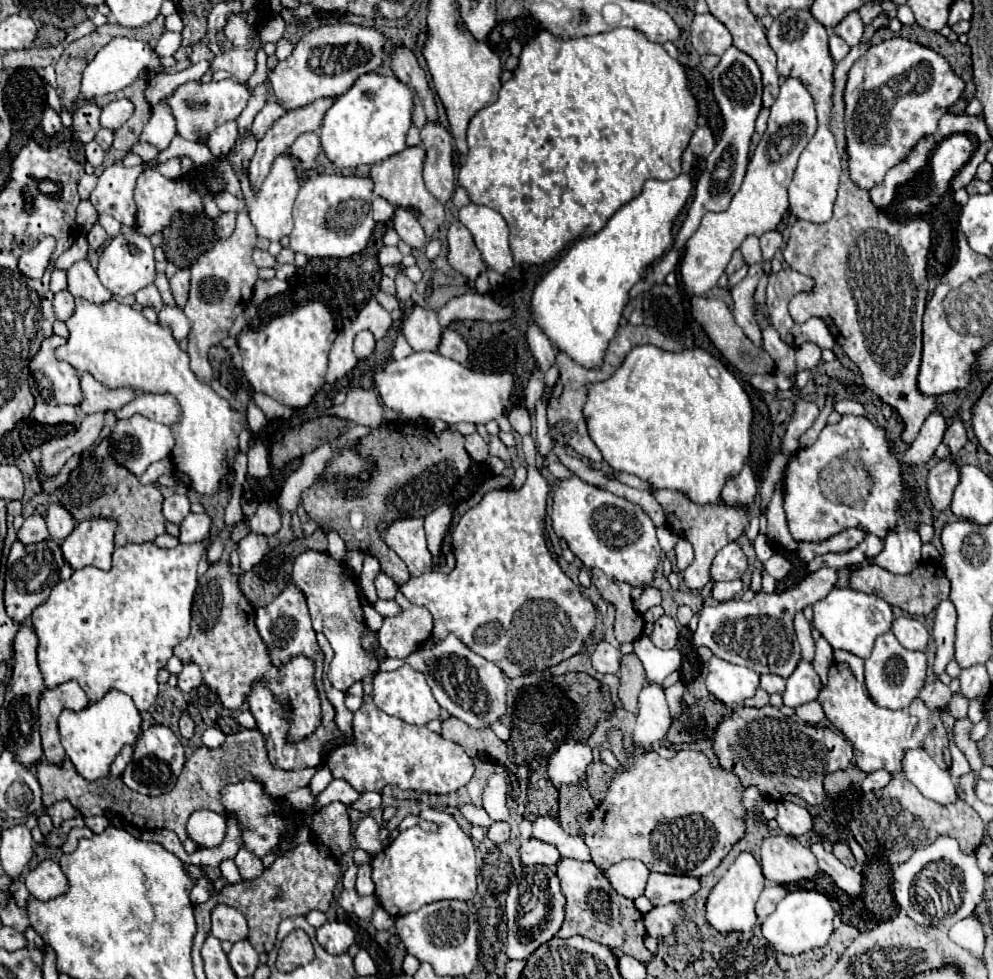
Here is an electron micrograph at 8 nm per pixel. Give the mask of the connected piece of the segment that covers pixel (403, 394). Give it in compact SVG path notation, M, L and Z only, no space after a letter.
M414 352L402 360L388 358L374 374L374 390L382 398L384 406L394 410L400 418L416 422L420 416L426 420L444 420L446 424L486 424L496 420L506 428L506 404L512 394L510 374L482 374L444 358L436 352Z

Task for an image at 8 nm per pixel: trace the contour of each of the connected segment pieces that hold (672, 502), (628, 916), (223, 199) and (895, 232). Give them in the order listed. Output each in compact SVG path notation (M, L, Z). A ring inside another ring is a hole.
M656 490L654 498L662 504L666 518L668 518L668 528L674 530L678 536L684 536L692 542L694 546L694 560L692 564L684 570L684 582L692 590L700 590L710 582L710 564L712 558L728 544L738 540L744 534L746 524L750 522L750 512L744 506L728 506L724 500L718 500L716 504L696 504L692 502L684 492L678 490Z
M560 858L556 864L556 876L560 880L560 890L564 894L566 906L564 906L564 924L560 932L556 934L558 938L570 938L570 936L584 936L590 938L598 944L604 944L612 950L612 954L622 956L628 954L640 962L650 962L652 954L644 948L644 924L642 924L642 914L636 910L634 902L616 894L612 890L610 882L606 876L598 872L594 862L580 862L572 858Z
M280 154L276 156L274 164L272 164L272 170L268 174L268 178L264 180L264 184L260 186L260 192L254 196L250 188L242 188L244 192L244 200L238 200L234 198L230 192L222 190L214 196L216 204L220 210L234 210L234 212L240 212L240 210L246 210L250 214L250 220L258 232L258 236L262 238L268 238L268 240L282 240L284 236L290 234L292 230L292 206L294 206L294 200L296 200L296 194L302 186L302 180L308 178L308 176L313 176L322 173L322 168L318 166L313 170L300 170L298 168L298 162L292 160L292 156L288 154Z
M886 12L878 14L866 26L862 42L852 46L846 58L840 60L834 70L832 130L842 156L842 176L838 198L834 202L834 216L826 224L798 220L790 230L790 238L782 254L790 268L816 278L816 290L810 294L796 294L790 300L792 320L802 324L812 316L818 316L828 324L834 340L860 368L864 386L898 412L904 424L900 436L902 442L912 444L924 420L936 410L934 398L920 394L916 386L916 374L922 356L922 314L928 296L926 262L930 250L930 226L922 218L892 220L872 204L868 190L860 188L850 178L844 136L844 90L848 70L854 60L858 60L870 48L874 32L888 26L888 22L890 16ZM852 252L858 252L858 256Z

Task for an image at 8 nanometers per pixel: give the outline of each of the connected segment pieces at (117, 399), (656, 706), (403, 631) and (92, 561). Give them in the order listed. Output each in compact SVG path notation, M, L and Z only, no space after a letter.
M82 372L80 374L80 384L82 384L82 392L84 398L78 404L78 408L84 414L94 414L94 412L116 412L122 406L126 406L128 402L132 402L136 398L136 390L132 386L122 386L122 388L108 388L104 384L100 384L98 380L94 380L92 374Z
M648 682L642 688L638 706L640 706L640 714L632 734L632 744L644 748L666 736L672 724L672 718L668 712L666 694L656 682Z
M400 592L394 598L402 612L398 616L384 618L380 628L380 642L388 658L404 660L426 636L432 632L432 614L428 610L408 602Z
M90 518L76 524L72 534L62 542L66 562L74 570L84 566L110 570L116 526L118 522L112 518Z

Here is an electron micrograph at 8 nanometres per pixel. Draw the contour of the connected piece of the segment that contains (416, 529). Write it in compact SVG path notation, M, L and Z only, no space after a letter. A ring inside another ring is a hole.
M400 520L382 534L384 542L404 560L412 576L420 576L432 568L432 554L426 548L422 520Z

